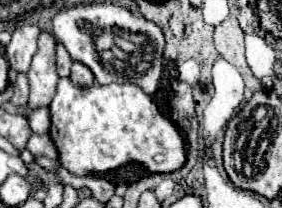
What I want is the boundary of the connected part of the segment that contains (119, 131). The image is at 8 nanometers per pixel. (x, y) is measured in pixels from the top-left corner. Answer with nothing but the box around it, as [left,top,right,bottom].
[51,77,187,177]

